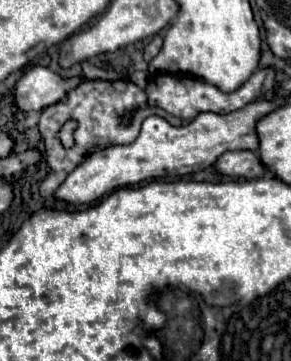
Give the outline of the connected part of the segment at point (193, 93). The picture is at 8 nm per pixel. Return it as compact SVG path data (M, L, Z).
M265 68L265 70L257 70L239 90L231 92L231 94L225 94L221 92L219 88L207 84L207 82L201 82L193 76L179 76L179 74L155 74L149 78L149 84L145 88L147 92L147 102L149 106L157 106L157 108L163 108L165 112L181 118L181 120L193 120L199 112L217 112L217 114L227 114L227 112L233 112L233 110L239 110L243 106L247 106L249 102L257 100L263 92L263 88L267 84L275 84L275 72L271 68Z

